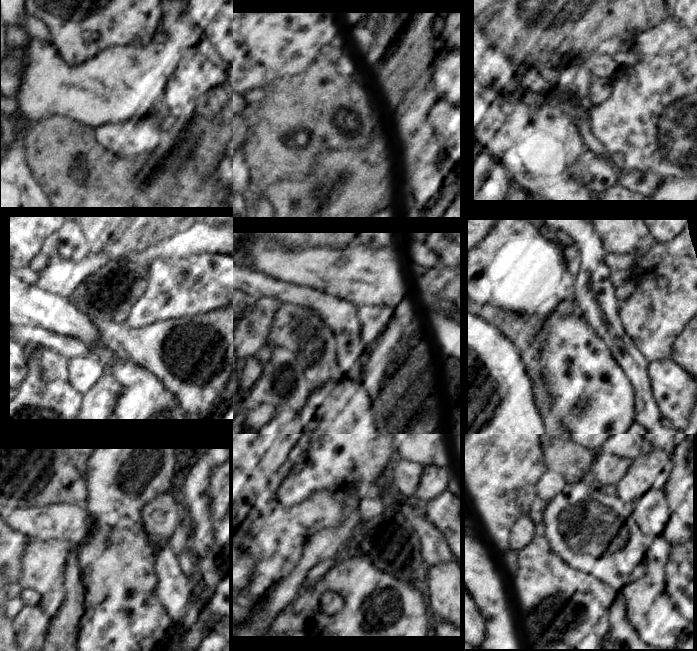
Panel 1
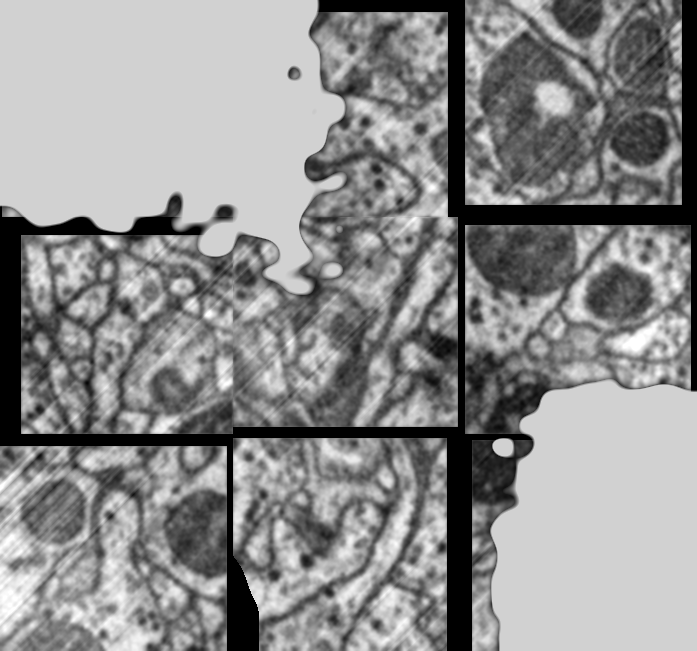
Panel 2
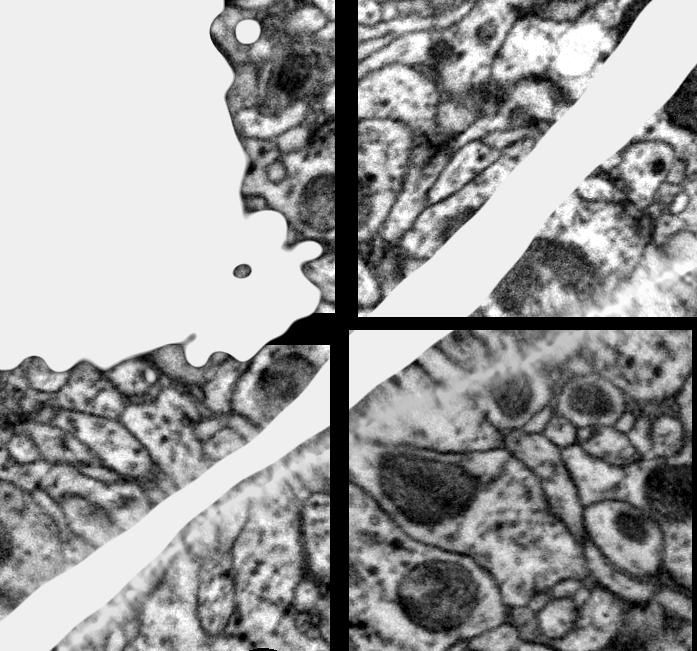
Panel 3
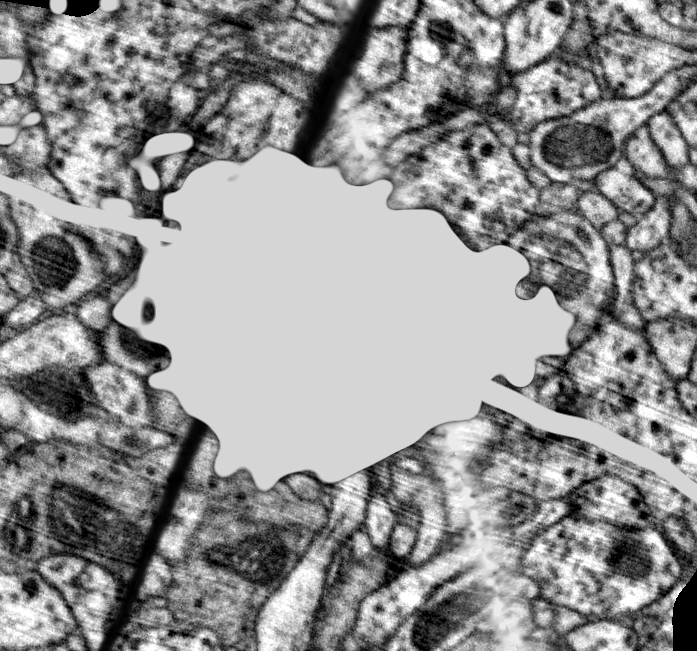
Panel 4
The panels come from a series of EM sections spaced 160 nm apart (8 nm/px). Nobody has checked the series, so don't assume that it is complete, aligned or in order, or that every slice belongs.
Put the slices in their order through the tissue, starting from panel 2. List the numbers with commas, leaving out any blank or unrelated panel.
2, 3, 4, 1

